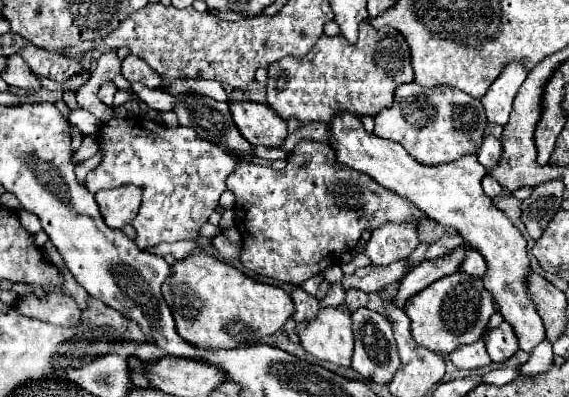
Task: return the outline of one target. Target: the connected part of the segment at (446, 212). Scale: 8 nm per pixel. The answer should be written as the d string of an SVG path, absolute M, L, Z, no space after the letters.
M351 113L337 115L329 123L329 135L333 139L329 141L329 145L337 151L339 163L373 177L381 187L411 201L429 219L437 221L443 227L455 229L471 249L477 249L485 257L487 271L483 275L483 285L495 297L503 319L513 327L519 339L519 347L531 353L531 349L545 339L545 329L533 305L533 299L527 293L527 277L533 271L527 253L527 241L511 223L511 219L503 211L499 211L483 193L481 179L485 177L487 169L479 165L477 157L465 155L453 163L425 167L417 163L399 143L367 133L361 119Z

